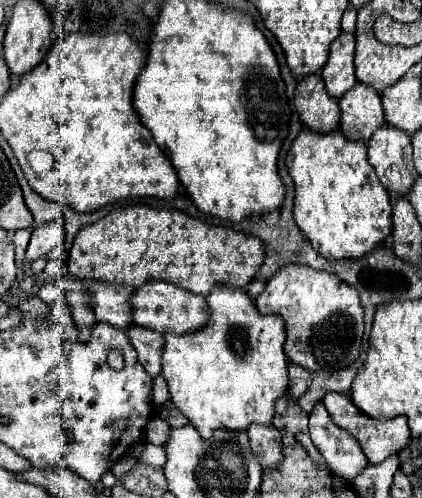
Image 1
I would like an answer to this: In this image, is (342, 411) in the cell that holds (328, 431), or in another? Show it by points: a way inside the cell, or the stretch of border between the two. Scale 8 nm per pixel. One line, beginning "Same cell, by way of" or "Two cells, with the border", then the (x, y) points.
Two cells, with the border (322, 401), (330, 418), (340, 428), (348, 430), (358, 440), (369, 463)

